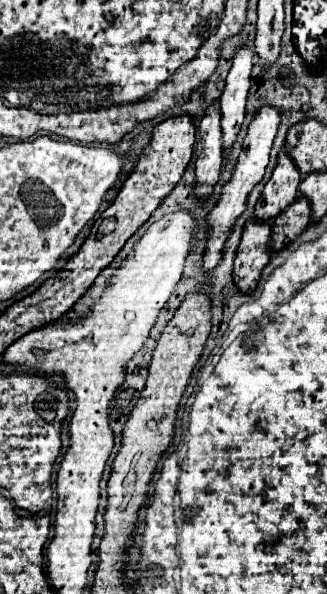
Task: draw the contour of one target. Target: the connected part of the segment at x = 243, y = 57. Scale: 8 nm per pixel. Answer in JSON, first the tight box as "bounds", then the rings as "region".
{"bounds":[219,46,253,156],"region":[[[243,46],[233,58],[233,68],[227,76],[227,86],[219,100],[221,106],[221,130],[223,130],[223,154],[227,156],[233,148],[233,142],[239,134],[239,128],[245,118],[245,100],[251,86],[251,68],[253,68],[253,48]]]}

